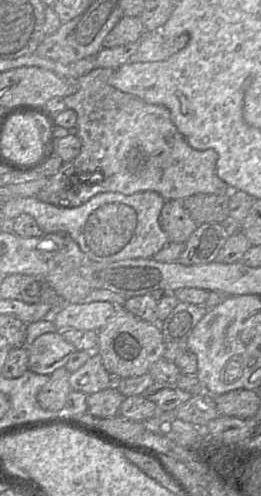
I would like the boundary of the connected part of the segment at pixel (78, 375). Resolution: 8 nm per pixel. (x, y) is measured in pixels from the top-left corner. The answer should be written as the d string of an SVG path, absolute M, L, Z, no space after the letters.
M92 352L86 363L71 373L69 383L72 390L90 395L111 387L114 378L105 369L101 357Z

